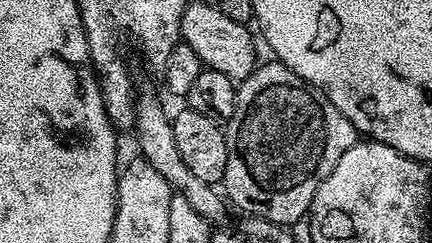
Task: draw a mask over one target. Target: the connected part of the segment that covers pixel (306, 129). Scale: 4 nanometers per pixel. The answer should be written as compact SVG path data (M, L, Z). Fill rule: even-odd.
M278 61L271 62L272 63L261 62L256 70L253 71L252 75L246 77L236 88L234 117L230 117L224 127L228 156L226 157L226 173L222 180L222 191L226 196L227 202L231 204L231 206L233 203L238 210L244 211L240 213L243 213L245 216L265 219L271 223L289 225L299 219L305 218L305 216L309 214L312 202L314 201L314 193L318 189L320 180L330 177L334 165L338 165L338 157L342 157L342 153L346 153L346 149L350 149L358 142L358 132L353 123L346 117L342 117L342 113L338 113L338 109L334 109L332 102L329 101L317 87L311 87L309 83L302 81L302 77L298 77L298 73L294 73L286 65L282 65Z

